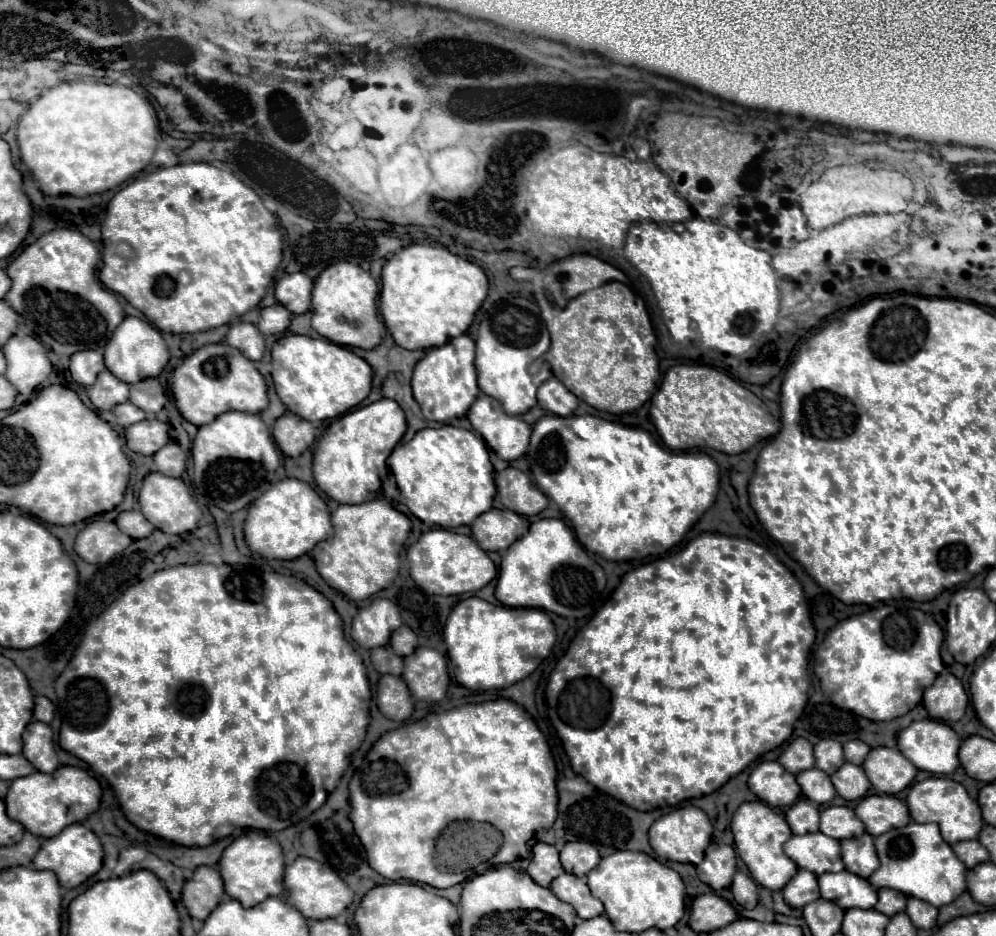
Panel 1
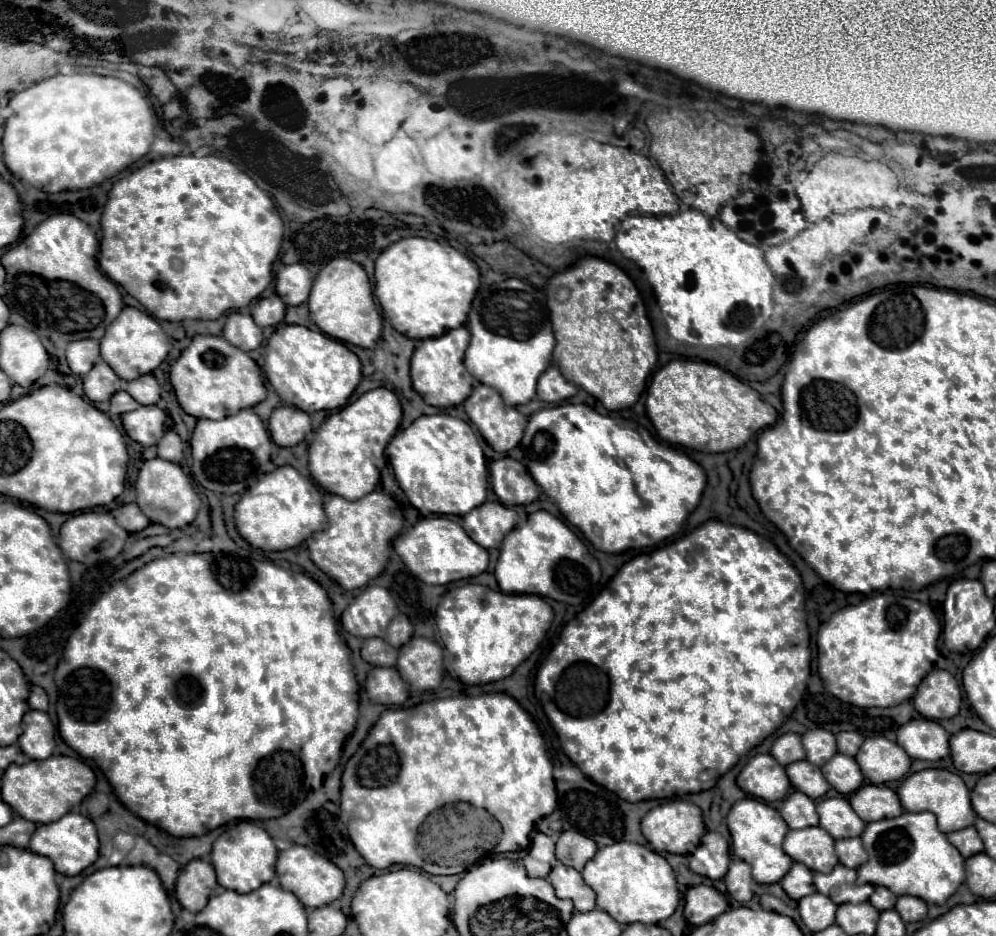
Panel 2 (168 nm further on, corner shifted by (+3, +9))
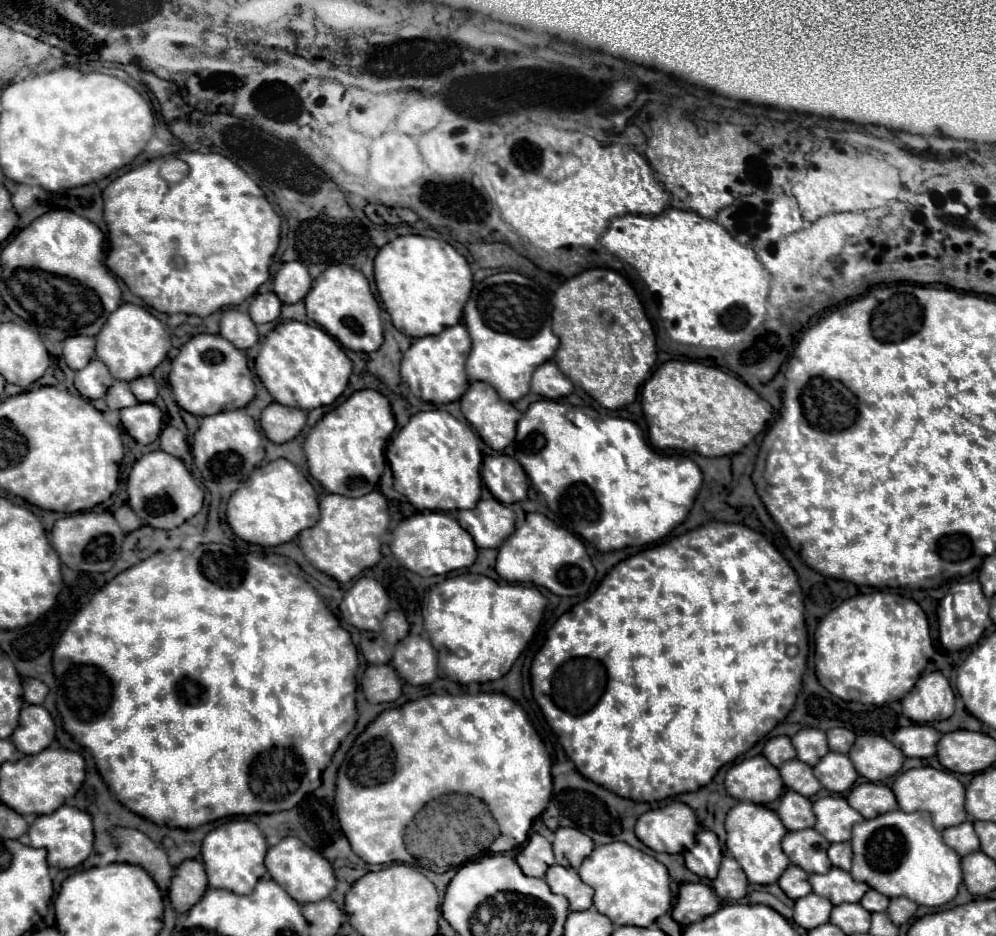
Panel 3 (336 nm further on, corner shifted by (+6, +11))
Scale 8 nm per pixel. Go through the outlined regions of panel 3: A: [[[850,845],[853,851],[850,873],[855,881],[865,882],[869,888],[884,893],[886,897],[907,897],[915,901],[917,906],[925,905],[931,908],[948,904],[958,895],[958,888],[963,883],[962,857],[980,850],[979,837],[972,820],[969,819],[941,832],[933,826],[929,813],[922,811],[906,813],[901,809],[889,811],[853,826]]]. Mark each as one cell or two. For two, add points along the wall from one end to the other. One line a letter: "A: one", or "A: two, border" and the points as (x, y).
A: two, border (942, 832), (941, 836), (944, 842), (961, 858)

